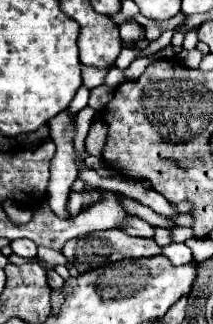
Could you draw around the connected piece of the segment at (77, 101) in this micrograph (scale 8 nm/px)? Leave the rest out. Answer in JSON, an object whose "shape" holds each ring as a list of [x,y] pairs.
{"shape":[[[82,84],[76,92],[74,99],[70,102],[67,108],[67,111],[71,117],[75,118],[79,111],[88,105],[89,95],[90,90],[86,89],[86,87],[84,87]]]}

